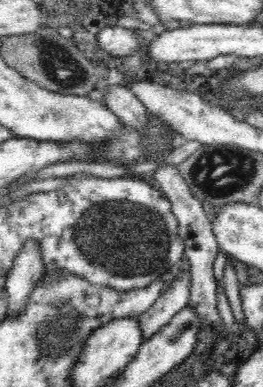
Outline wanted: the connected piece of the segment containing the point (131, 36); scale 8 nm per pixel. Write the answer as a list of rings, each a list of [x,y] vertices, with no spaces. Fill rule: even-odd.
[[[115,26],[104,27],[97,36],[99,49],[111,56],[126,57],[141,51],[141,40],[132,29]]]

